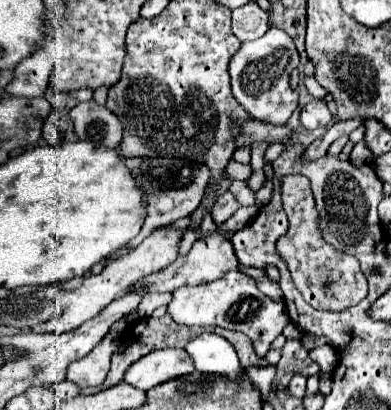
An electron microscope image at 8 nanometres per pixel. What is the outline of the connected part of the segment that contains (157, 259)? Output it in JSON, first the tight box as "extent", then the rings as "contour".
{"extent":[34,228,182,334],"contour":[[[158,228],[140,246],[136,246],[134,252],[116,258],[100,274],[86,278],[84,284],[78,286],[76,290],[68,290],[68,292],[66,290],[58,290],[58,288],[46,288],[46,290],[42,290],[42,298],[56,302],[58,306],[62,306],[62,310],[56,312],[48,322],[34,326],[34,332],[56,332],[56,334],[64,334],[64,332],[76,330],[84,322],[96,318],[110,302],[114,302],[118,296],[126,294],[132,284],[136,284],[138,280],[142,280],[142,278],[146,278],[146,276],[150,276],[150,274],[154,274],[158,270],[164,270],[166,266],[170,266],[176,260],[176,256],[178,256],[180,236],[182,236],[182,230]]]}

